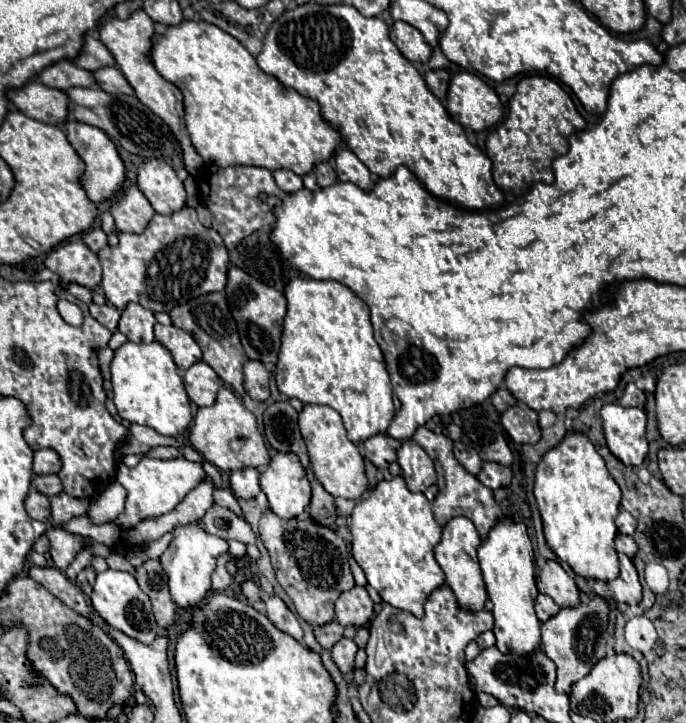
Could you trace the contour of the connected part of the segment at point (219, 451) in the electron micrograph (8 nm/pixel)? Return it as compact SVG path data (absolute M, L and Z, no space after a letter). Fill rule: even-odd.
M226 386L220 388L218 398L212 406L198 408L194 428L190 428L190 442L208 462L226 472L240 468L258 468L270 462L268 448L264 444L262 434L258 432L256 416L244 406L242 398Z

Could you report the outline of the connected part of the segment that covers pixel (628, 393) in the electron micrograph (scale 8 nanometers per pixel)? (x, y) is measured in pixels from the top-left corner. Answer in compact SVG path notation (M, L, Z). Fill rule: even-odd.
M628 382L628 384L626 384L626 390L624 390L624 396L620 398L620 404L642 408L642 406L646 404L646 396L644 396L644 392L642 392L642 390L638 390L638 388L636 388L636 384L634 384L634 382Z

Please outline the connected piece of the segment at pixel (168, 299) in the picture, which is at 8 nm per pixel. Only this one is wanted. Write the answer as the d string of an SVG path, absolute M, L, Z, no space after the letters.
M188 206L170 216L154 214L148 222L148 230L144 230L142 234L118 234L118 244L98 250L98 260L102 264L102 290L108 302L112 302L118 310L124 310L130 302L142 300L142 306L152 312L170 312L174 306L186 304L196 296L222 292L226 288L230 268L230 256L222 236L214 228L210 236L210 230L204 228L198 220L196 210Z

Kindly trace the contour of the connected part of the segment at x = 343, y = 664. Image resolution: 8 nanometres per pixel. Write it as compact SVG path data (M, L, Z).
M342 638L332 646L332 660L340 668L342 674L350 674L354 670L354 656L358 652L358 646L350 638Z

